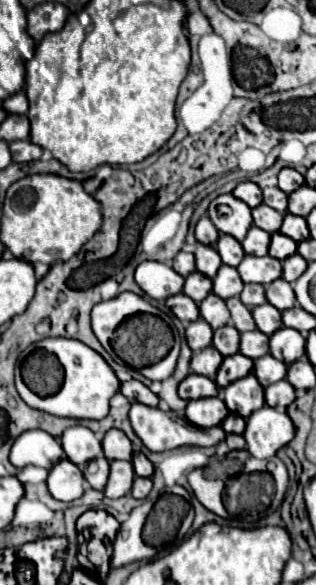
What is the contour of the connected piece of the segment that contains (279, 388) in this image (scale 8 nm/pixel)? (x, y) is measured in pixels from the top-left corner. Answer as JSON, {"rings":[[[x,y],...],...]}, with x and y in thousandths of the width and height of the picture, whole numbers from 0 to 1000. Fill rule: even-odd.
{"rings":[[[886,650],[835,667],[835,680],[842,680],[848,694],[861,694],[873,701],[899,701],[930,687],[937,674],[930,674],[930,663],[918,660],[911,650]]]}

